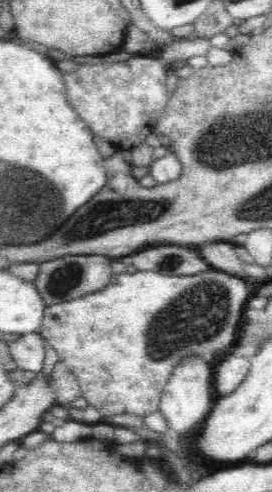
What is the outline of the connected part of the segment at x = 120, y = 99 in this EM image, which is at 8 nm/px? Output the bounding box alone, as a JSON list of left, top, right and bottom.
[61,34,211,150]

